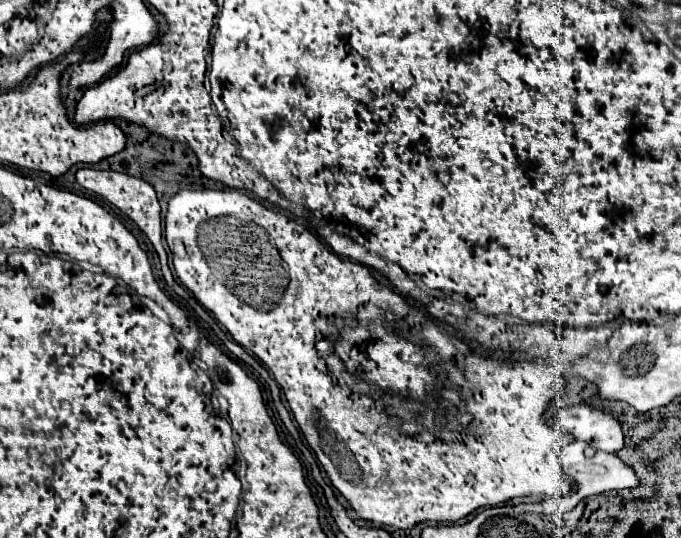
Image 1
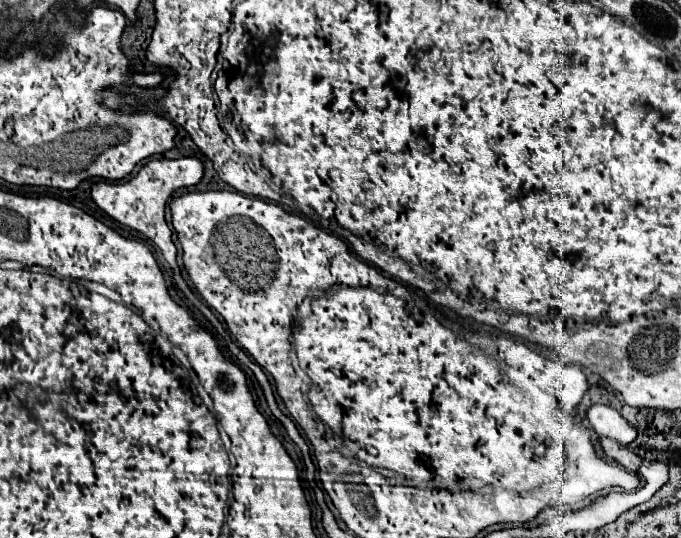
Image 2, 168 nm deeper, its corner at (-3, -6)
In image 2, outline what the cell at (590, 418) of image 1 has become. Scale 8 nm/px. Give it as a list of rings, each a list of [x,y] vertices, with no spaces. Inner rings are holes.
[[[594,404],[588,410],[588,420],[598,436],[610,436],[620,440],[622,444],[630,444],[636,438],[636,430],[628,424],[618,410],[606,404]]]

